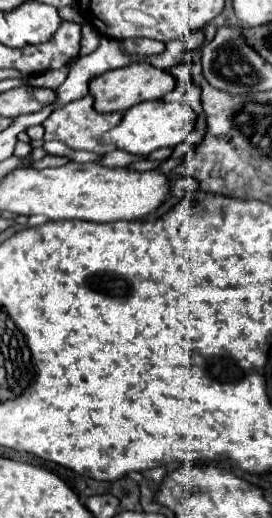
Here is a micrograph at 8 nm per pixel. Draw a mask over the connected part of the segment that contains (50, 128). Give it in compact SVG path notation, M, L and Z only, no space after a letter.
M85 96L81 100L69 102L69 104L51 112L51 116L43 122L43 128L45 128L45 138L43 140L59 140L73 150L89 150L89 152L97 152L97 154L107 154L115 146L105 144L103 134L109 132L111 128L115 128L119 124L121 116L123 116L121 112L111 112L111 114L95 112L93 110L93 96Z

